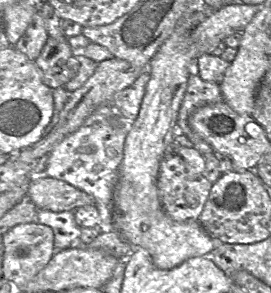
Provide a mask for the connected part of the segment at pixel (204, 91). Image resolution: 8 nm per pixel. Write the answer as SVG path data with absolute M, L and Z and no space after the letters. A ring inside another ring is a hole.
M195 63L192 65L188 77L187 87L182 99L177 118L178 130L184 134L193 147L204 157L204 154L214 153L215 150L195 133L189 125L191 114L199 107L223 101L219 84L208 82L200 78L195 70Z

